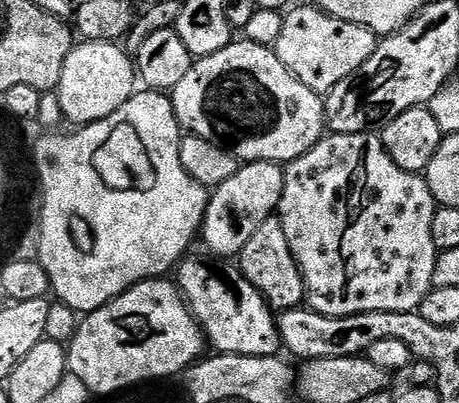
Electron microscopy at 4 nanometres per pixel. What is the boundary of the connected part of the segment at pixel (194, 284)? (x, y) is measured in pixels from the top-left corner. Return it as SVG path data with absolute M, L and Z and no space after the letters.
M195 251L188 252L177 266L177 284L179 292L183 294L187 308L191 310L203 336L209 342L215 353L232 353L233 355L257 355L258 357L273 357L280 352L279 323L267 300L260 295L257 287L245 279L238 264L227 259L220 259L214 255L198 257Z

